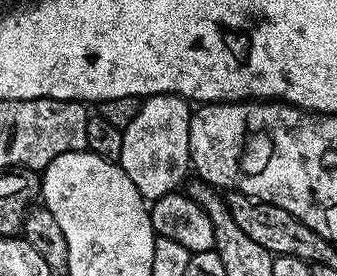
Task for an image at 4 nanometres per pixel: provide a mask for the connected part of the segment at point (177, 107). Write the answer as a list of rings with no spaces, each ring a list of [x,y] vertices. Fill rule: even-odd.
[[[154,94],[152,98],[142,99],[133,124],[124,128],[118,164],[125,176],[133,180],[133,188],[141,192],[143,199],[154,200],[176,193],[184,185],[187,170],[189,174],[192,169],[189,148],[192,113],[192,103],[187,99],[178,98],[176,94]]]

